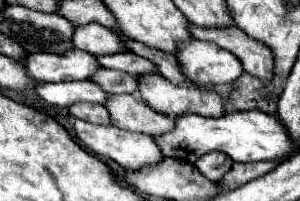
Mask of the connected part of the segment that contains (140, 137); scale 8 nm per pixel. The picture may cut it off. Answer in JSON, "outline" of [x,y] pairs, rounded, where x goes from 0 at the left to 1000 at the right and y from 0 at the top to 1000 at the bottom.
{"outline":[[[250,597],[243,647],[297,756],[370,786],[423,846],[463,846],[483,816],[543,796],[530,726],[490,667],[397,647],[377,617],[323,627],[283,597]]]}

